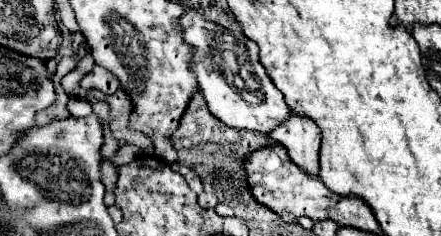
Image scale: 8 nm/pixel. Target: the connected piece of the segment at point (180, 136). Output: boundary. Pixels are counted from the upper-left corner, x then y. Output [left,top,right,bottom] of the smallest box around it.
[172,93,240,149]

